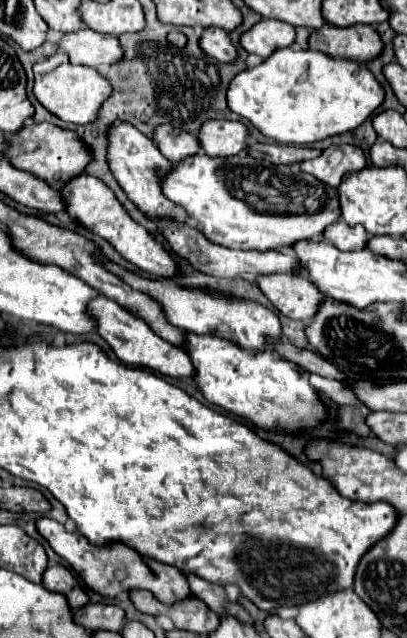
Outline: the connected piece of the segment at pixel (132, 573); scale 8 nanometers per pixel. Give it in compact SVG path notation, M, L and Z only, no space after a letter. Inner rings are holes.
M40 518L36 522L36 526L38 526L38 532L48 540L52 550L58 556L62 556L66 562L70 562L72 570L88 584L90 590L96 590L102 596L116 598L120 592L148 590L164 604L180 602L180 600L190 596L190 588L188 588L186 576L180 570L176 570L176 568L170 570L170 566L164 566L164 564L154 562L154 560L152 560L152 570L150 570L146 560L136 550L132 550L132 548L128 548L124 544L112 544L112 546L106 546L106 548L92 546L84 536L66 532L66 528L62 524L58 524L56 520L52 520L52 518ZM168 570L170 570L170 578L166 582L160 582L160 580L164 580L164 574L168 574Z

